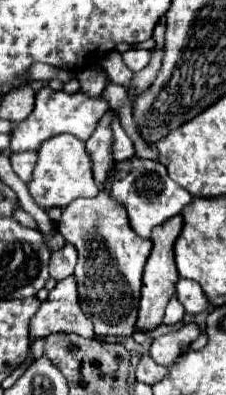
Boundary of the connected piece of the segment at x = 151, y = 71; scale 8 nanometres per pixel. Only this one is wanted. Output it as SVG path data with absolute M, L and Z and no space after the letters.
M162 17L162 21L158 21L158 25L154 27L152 39L156 41L156 47L150 49L150 63L138 73L126 69L126 67L112 67L112 55L106 55L102 65L104 65L110 81L126 87L126 93L130 97L138 97L138 95L146 93L150 89L150 85L154 83L154 79L160 71L162 59L164 59L164 35L166 35L166 19Z

